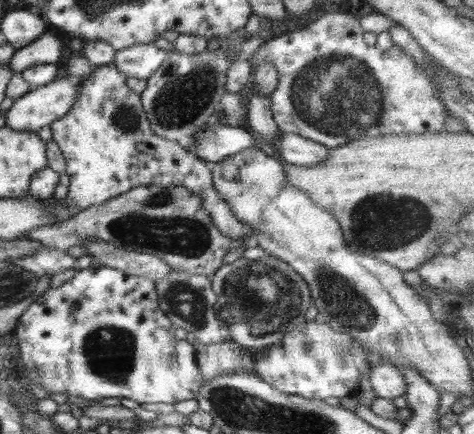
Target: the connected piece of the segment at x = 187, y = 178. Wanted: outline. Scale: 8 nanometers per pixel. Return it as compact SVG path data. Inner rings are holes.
M113 62L93 65L91 73L85 78L88 79L82 80L75 105L65 117L48 125L53 141L67 161L65 173L70 177L70 185L63 201L69 207L80 212L142 185L169 187L181 184L203 198L203 208L209 210L213 224L225 236L243 238L246 248L257 245L251 227L243 225L213 189L212 171L205 167L201 159L188 151L185 144L165 140L151 130L140 95L126 86L127 76Z

